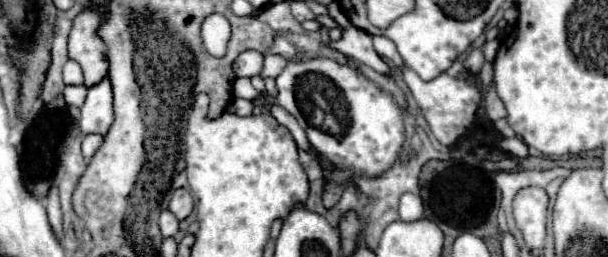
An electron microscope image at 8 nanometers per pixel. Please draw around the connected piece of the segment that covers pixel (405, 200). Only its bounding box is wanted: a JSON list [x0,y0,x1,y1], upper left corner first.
[399,193,423,221]

